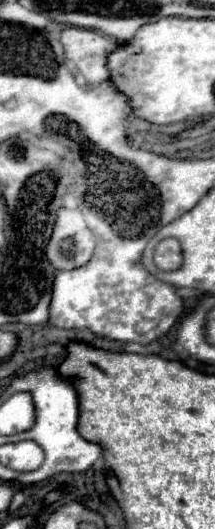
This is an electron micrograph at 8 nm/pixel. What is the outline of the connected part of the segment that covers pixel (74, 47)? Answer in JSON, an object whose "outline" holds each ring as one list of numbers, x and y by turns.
{"outline":[[65,27,61,33,61,45,67,59,75,61,89,85,97,85,99,81,109,79,111,73,107,69,107,57,119,47,115,41,91,29]]}

